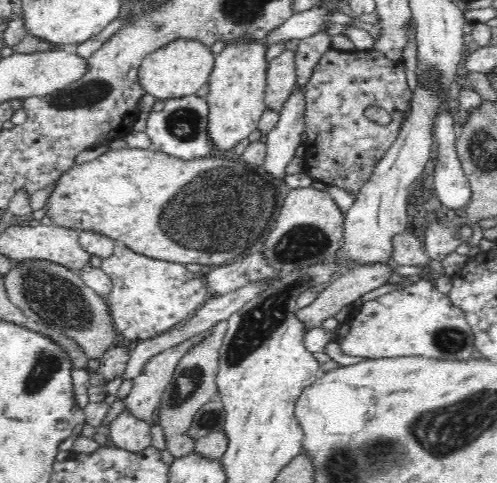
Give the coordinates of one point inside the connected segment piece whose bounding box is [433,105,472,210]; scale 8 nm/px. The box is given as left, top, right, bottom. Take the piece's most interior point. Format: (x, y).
(453, 191)

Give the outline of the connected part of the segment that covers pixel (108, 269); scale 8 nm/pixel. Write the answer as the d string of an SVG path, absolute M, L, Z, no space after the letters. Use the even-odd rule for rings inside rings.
M119 241L115 242L112 256L105 258L99 267L113 284L109 302L109 315L112 317L113 327L118 334L130 340L146 340L162 334L181 320L184 321L185 318L191 317L201 307L201 304L210 298L203 277L188 270L185 264L154 260L136 254Z

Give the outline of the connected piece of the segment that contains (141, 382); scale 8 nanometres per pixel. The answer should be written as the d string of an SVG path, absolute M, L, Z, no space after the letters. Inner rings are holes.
M212 328L204 329L189 336L188 340L176 343L152 355L151 358L144 363L141 373L132 378L134 384L132 384L132 388L130 388L130 392L128 392L128 396L124 398L124 411L130 413L132 417L140 421L151 422L154 420L161 402L162 394L164 394L164 389L168 388L172 383L175 368L179 363L180 357L184 356L184 353L188 352L188 349L192 345L196 346L196 344L200 344L200 342L202 342L206 336L210 336L210 334L212 334Z

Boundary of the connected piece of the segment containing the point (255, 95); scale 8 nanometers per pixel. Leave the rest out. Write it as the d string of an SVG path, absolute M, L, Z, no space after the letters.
M262 41L258 43L228 44L221 54L214 57L207 80L208 94L205 102L208 105L205 136L214 152L226 152L252 134L258 128L260 117L264 112L264 85L266 49Z

